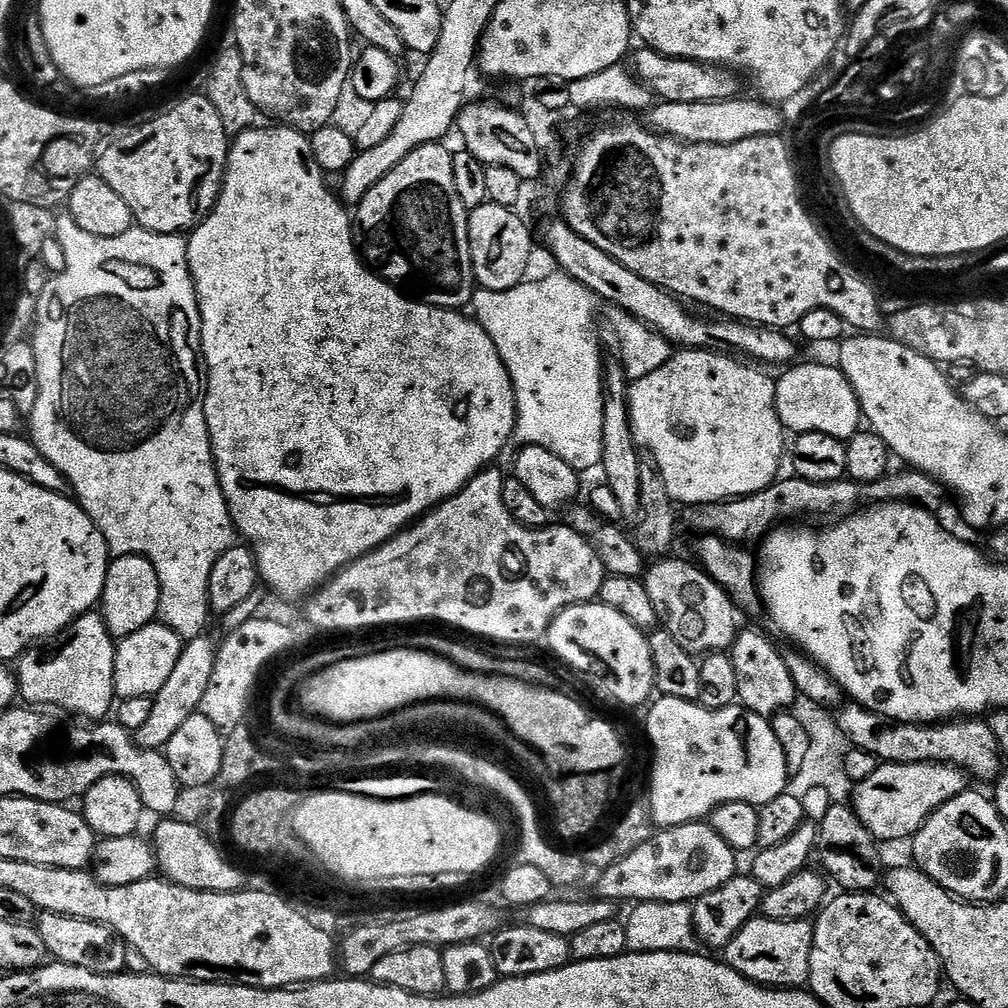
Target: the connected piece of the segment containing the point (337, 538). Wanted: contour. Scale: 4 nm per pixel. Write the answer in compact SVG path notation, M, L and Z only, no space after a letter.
M251 126L234 136L228 150L228 165L224 171L224 184L220 187L220 196L212 212L201 219L200 223L192 229L187 237L188 241L188 269L192 275L192 281L196 287L196 297L200 307L200 351L202 364L206 369L206 391L202 396L202 415L206 418L208 433L212 439L212 457L216 460L216 471L220 474L220 485L224 491L224 497L228 503L228 509L232 515L232 523L235 531L245 536L247 547L252 549L256 556L256 568L260 571L260 579L266 585L269 584L280 596L307 597L317 591L320 585L331 580L340 569L347 564L354 563L359 556L365 556L373 552L378 546L382 546L392 536L397 536L409 527L413 522L420 519L426 512L431 512L437 504L449 500L454 494L458 494L478 473L485 468L495 465L500 451L508 444L508 439L513 439L516 430L516 395L512 389L512 379L494 346L490 342L490 334L482 330L482 326L471 315L460 310L450 308L436 308L433 304L425 304L423 300L413 298L405 294L394 284L389 284L381 276L377 276L367 263L362 259L355 239L352 235L353 217L346 207L343 199L333 189L328 188L324 180L325 172L320 169L318 162L314 162L312 153L312 141L305 133L296 128L283 126L271 126L272 128L258 128Z

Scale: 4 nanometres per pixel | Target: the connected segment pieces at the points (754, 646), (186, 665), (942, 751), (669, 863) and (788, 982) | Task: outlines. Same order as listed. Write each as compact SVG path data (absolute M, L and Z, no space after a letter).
M751 630L740 632L732 643L730 655L734 662L734 674L738 678L736 698L739 707L769 718L787 713L793 707L798 693L790 670L786 670L784 652L776 649L762 633Z
M211 635L196 636L187 641L178 658L178 666L170 673L170 682L162 686L162 690L154 697L150 719L142 725L142 730L134 733L136 745L139 748L150 748L153 750L167 749L170 738L186 722L186 718L197 715L200 710L202 696L206 693L206 686L210 683L211 674L214 671L217 641L212 641Z
M848 702L840 710L838 721L849 745L866 750L866 754L874 754L885 764L952 764L973 781L988 782L995 781L1002 771L1000 747L987 719L956 718L939 724L897 724L861 704Z
M697 822L694 824L680 824L677 828L665 828L657 831L634 854L626 854L618 862L614 862L609 868L603 869L596 880L595 895L602 900L621 902L620 900L632 900L631 902L644 903L684 903L694 902L710 890L718 890L726 882L730 882L737 875L736 860L738 854L729 844L722 842L718 834L712 829L711 823Z
M753 918L734 934L732 941L722 950L723 963L729 964L738 974L742 974L755 984L766 988L803 989L808 984L810 974L810 950L812 949L813 925L808 920L765 920Z

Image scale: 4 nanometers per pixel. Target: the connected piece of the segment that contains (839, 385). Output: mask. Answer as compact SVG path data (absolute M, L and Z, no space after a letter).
M799 364L789 367L785 371L789 372L776 380L776 413L778 418L789 433L817 432L818 434L830 434L830 438L838 438L847 442L862 428L860 403L850 386L850 382L844 377L839 367L832 365L831 368L828 364Z

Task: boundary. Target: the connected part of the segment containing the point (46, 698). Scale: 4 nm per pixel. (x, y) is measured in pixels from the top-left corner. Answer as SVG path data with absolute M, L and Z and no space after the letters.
M93 610L79 616L59 636L29 648L19 657L19 699L28 706L63 710L88 722L103 721L107 717L104 715L113 711L117 699L114 690L116 646L117 641L109 634L99 611Z

